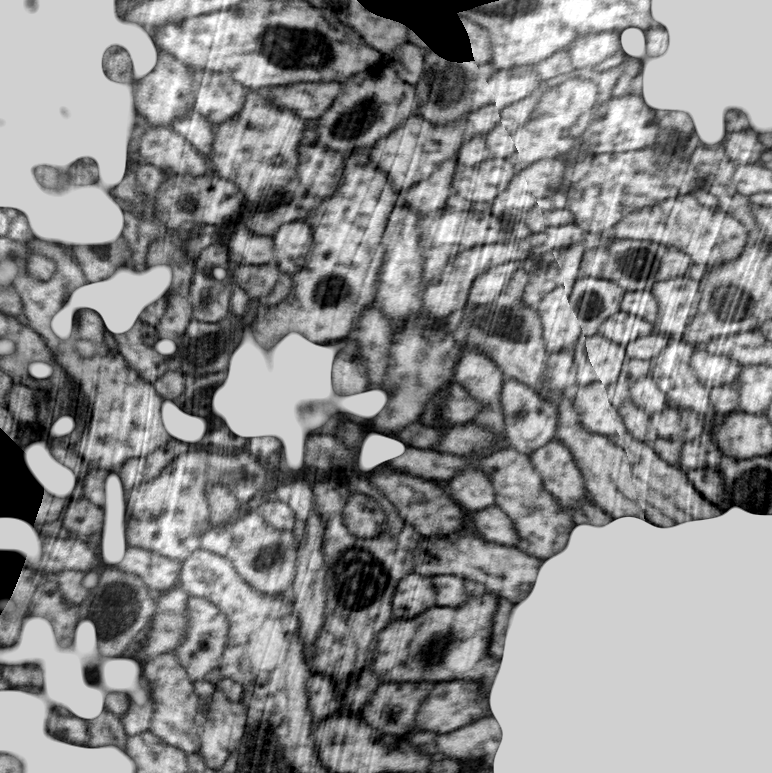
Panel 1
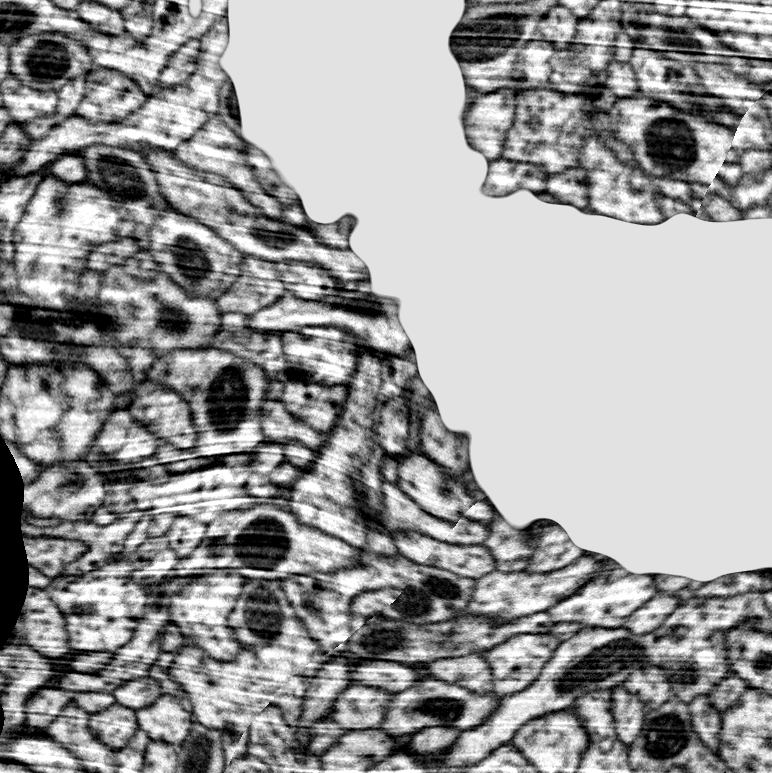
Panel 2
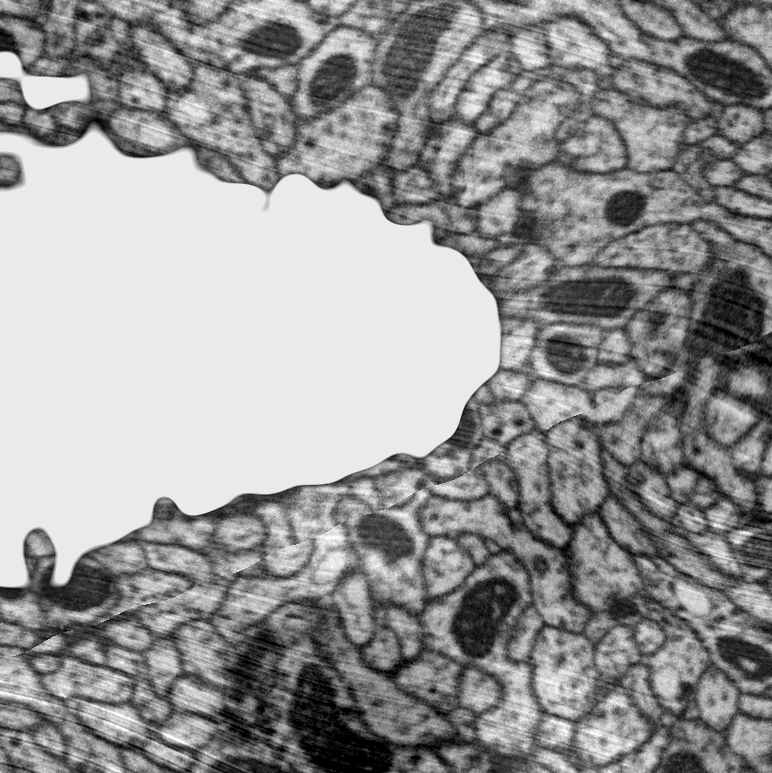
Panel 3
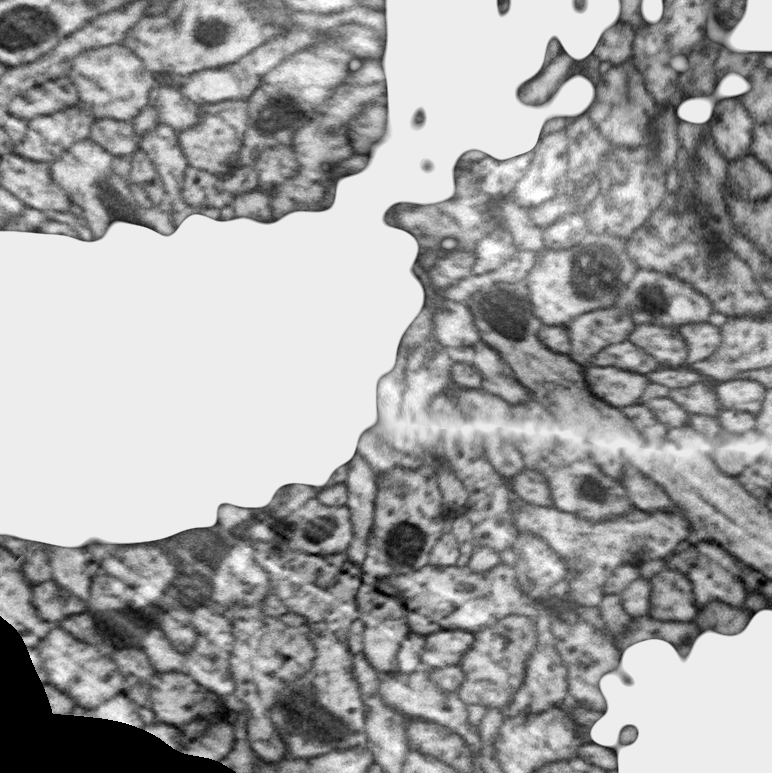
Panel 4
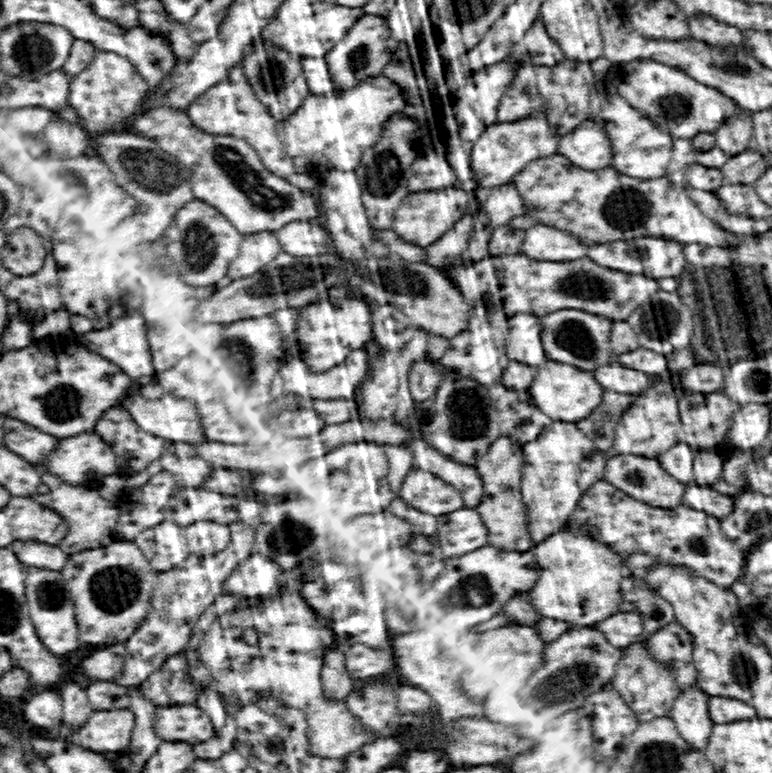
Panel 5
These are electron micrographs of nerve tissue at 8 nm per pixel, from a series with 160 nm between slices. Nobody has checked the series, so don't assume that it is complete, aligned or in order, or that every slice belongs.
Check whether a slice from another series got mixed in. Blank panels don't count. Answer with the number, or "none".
none

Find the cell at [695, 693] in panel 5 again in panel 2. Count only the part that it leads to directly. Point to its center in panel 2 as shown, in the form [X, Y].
[707, 722]

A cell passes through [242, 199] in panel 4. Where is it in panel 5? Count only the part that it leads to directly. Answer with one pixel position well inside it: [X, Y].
[298, 239]

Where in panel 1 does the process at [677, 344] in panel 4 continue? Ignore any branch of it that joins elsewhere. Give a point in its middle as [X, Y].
[642, 302]

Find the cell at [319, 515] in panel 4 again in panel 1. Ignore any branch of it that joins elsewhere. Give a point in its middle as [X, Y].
[273, 563]

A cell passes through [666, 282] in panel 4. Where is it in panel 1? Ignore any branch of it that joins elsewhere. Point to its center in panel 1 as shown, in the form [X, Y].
[637, 265]

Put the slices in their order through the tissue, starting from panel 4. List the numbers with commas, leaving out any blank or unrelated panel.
4, 1, 3, 5, 2

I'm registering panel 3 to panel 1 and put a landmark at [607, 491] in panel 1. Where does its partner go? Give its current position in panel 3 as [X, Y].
[612, 482]

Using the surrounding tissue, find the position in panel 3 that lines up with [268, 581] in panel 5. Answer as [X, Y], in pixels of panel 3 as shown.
[289, 574]

